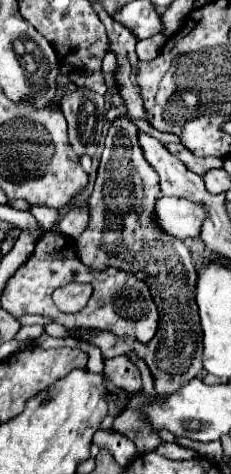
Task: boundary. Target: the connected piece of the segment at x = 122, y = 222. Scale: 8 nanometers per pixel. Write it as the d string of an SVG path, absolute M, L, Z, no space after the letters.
M128 119L112 123L94 191L90 195L90 223L86 231L76 239L76 253L90 271L104 271L104 267L116 267L132 273L148 283L150 295L160 307L160 323L150 343L136 343L136 339L120 339L118 335L104 331L80 329L82 339L102 349L104 357L116 357L136 353L148 365L154 377L154 389L160 397L166 397L186 385L190 379L202 373L202 331L196 311L196 261L190 249L180 241L154 225L152 211L160 195L160 183L156 171L148 165L138 145L138 129Z

